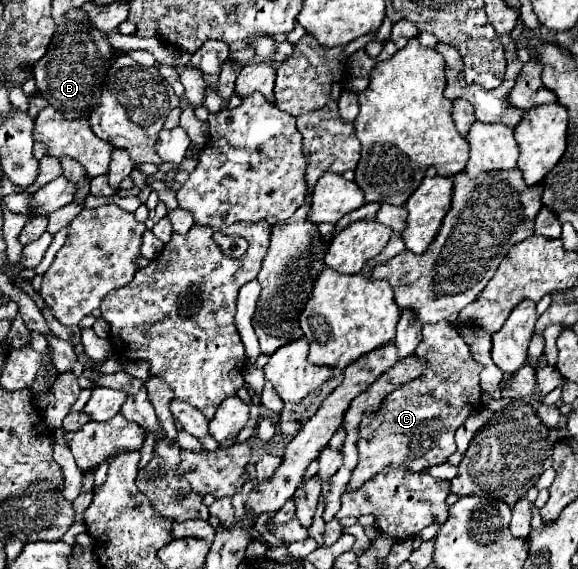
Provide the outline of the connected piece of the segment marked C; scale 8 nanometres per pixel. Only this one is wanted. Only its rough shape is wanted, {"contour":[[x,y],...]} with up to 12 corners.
{"contour":[[424,325],[424,373],[362,419],[348,491],[384,467],[446,463],[480,403],[480,365]]}

